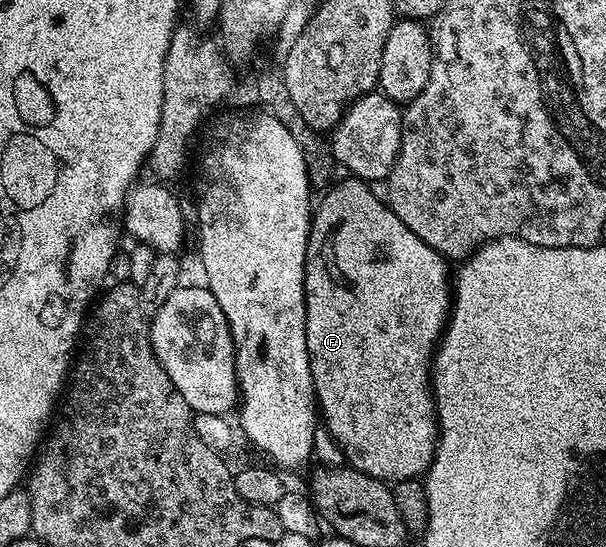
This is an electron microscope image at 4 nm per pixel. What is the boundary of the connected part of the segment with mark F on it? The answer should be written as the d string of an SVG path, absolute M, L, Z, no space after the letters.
M352 175L349 181L337 180L325 192L325 197L319 198L312 215L312 230L308 236L306 251L306 267L304 268L304 302L306 303L306 343L312 368L312 385L316 389L316 403L322 424L336 440L338 447L344 452L345 462L351 468L362 471L371 477L377 477L385 483L395 483L402 480L419 478L427 474L432 456L436 454L436 438L438 422L436 420L436 400L432 397L430 384L430 366L433 356L440 344L445 325L448 324L448 314L452 307L453 290L450 288L449 262L434 247L422 243L398 215L372 194L373 186L367 181L361 181L359 176Z

